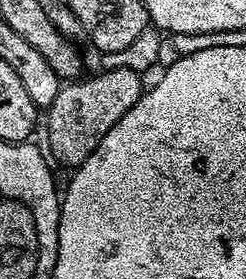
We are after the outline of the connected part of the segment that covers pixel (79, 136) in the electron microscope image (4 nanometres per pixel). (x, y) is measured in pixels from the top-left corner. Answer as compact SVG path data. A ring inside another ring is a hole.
M102 69L98 73L91 79L82 77L63 85L56 93L56 101L52 101L44 115L49 154L67 163L70 169L77 169L94 152L96 145L104 141L104 133L108 133L108 129L112 129L112 125L116 125L132 105L136 105L144 90L143 76L132 69Z

